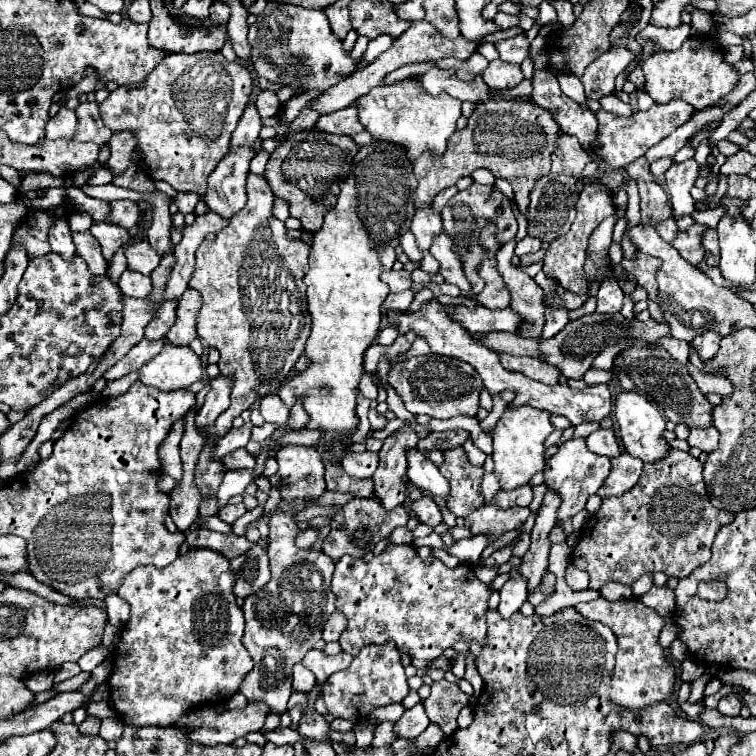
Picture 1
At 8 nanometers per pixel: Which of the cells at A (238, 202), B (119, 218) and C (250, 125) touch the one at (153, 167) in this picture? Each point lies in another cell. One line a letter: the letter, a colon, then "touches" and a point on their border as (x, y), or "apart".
A: touches (213, 170)
B: apart
C: touches (237, 125)

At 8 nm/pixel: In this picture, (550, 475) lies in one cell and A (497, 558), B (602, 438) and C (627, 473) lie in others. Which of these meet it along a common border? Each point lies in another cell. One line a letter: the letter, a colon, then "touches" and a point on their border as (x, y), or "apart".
A: apart
B: touches (595, 452)
C: touches (607, 475)

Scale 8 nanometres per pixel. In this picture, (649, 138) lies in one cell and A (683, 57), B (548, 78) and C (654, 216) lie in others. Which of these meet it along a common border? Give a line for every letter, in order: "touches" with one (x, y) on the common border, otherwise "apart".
A: touches (677, 98)
B: touches (596, 132)
C: touches (633, 160)

